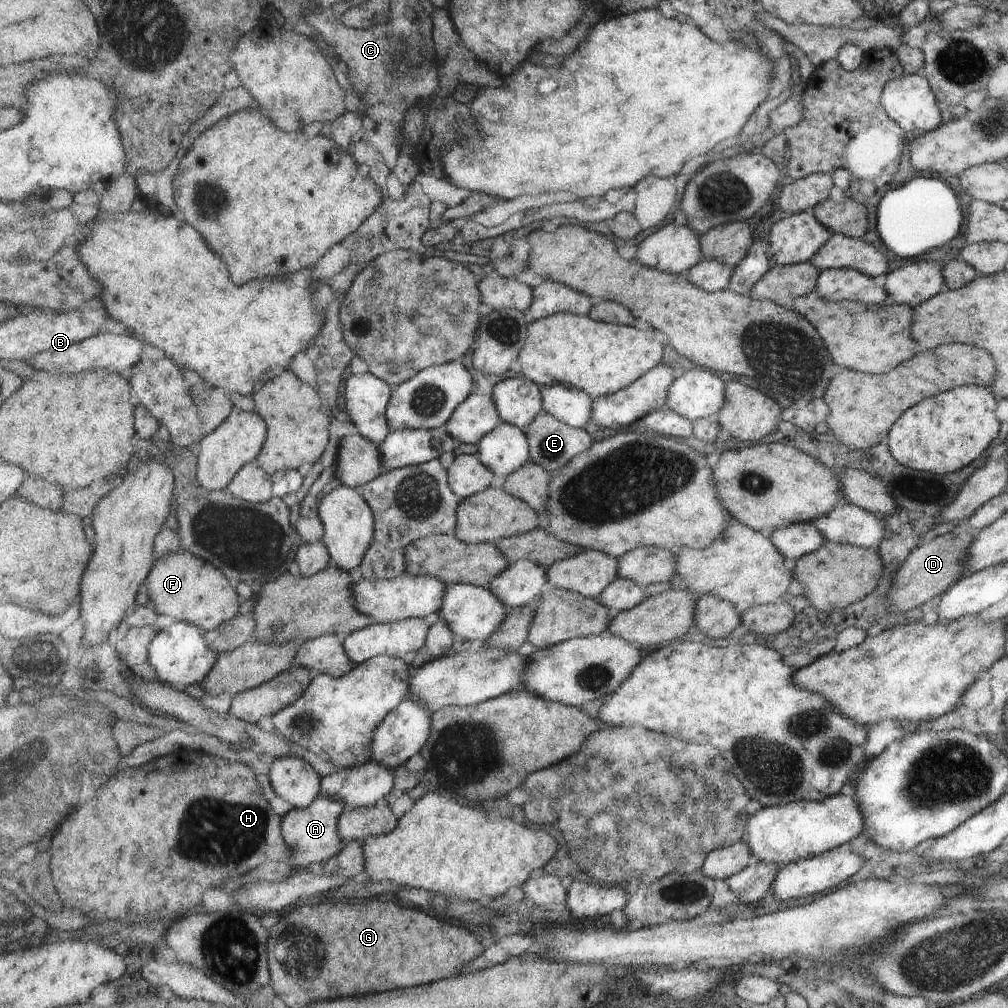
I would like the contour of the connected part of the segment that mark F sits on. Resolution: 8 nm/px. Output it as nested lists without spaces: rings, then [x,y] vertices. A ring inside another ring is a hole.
[[[187,550],[156,558],[145,585],[149,601],[154,602],[158,614],[166,614],[179,622],[197,625],[205,631],[214,631],[239,614],[239,596],[228,576],[210,562]]]

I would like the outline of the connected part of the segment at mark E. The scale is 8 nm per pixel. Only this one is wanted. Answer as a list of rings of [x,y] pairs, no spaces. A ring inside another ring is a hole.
[[[545,411],[521,430],[528,436],[531,461],[540,464],[551,474],[567,466],[577,455],[587,452],[595,443],[594,438],[584,428],[571,426]]]

